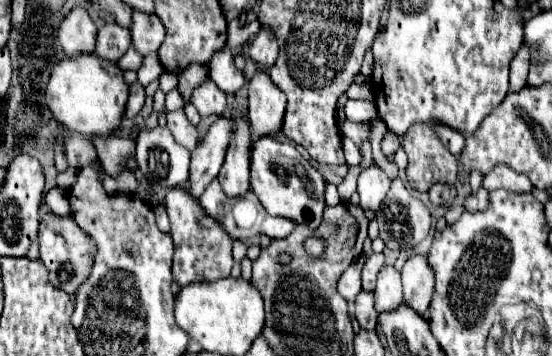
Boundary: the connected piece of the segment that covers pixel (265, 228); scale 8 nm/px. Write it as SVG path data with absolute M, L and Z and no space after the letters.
M213 180L201 194L201 206L209 216L213 216L215 220L219 220L225 226L225 230L229 232L229 236L233 236L233 240L245 240L255 234L267 234L269 238L285 238L293 230L293 220L283 218L283 216L269 216L267 210L263 208L263 204L259 202L259 198L251 190L245 196L231 200L229 196L225 196L225 192L221 190L217 180Z

